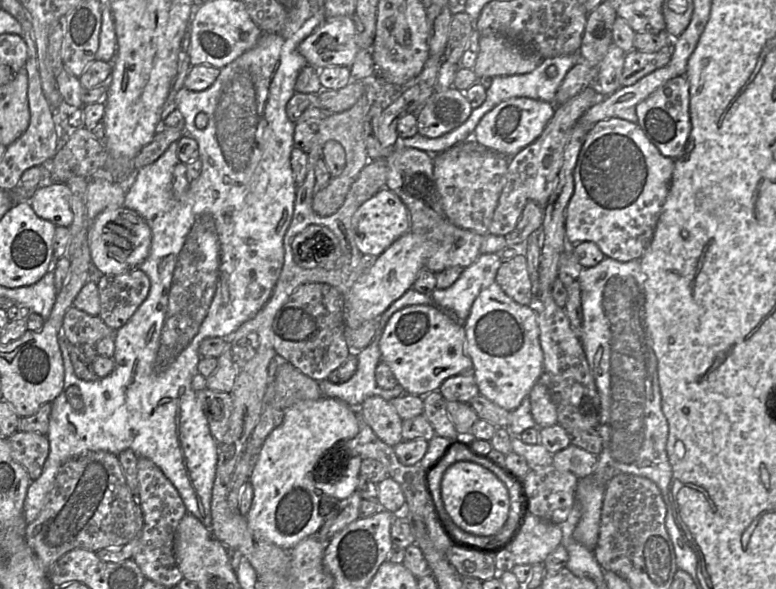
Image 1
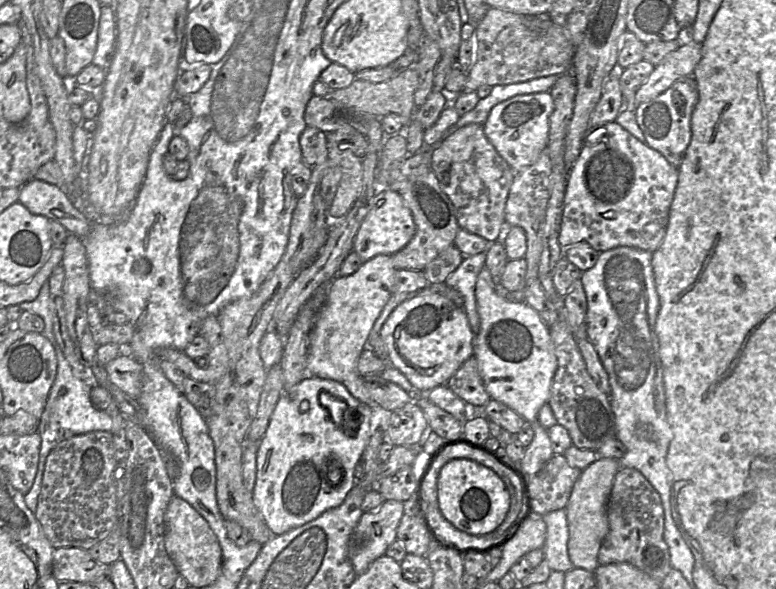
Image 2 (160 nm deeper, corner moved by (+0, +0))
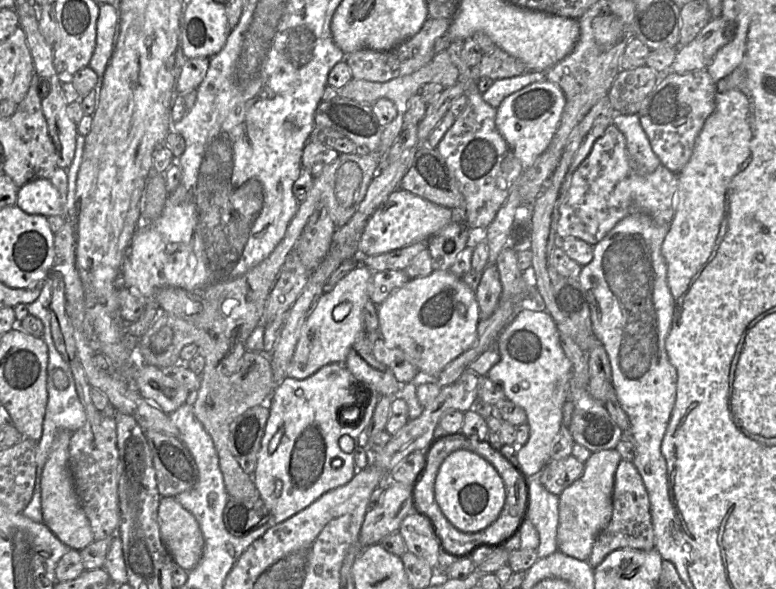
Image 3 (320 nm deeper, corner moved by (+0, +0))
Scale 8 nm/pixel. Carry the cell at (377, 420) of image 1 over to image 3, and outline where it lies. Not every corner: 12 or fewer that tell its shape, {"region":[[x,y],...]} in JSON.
{"region":[[358,264],[307,317],[286,377],[344,364],[373,272]]}

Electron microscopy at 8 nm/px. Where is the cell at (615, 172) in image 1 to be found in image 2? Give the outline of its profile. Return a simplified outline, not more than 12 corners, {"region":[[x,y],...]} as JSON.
{"region":[[617,122],[588,129],[561,246],[654,252],[678,168]]}

